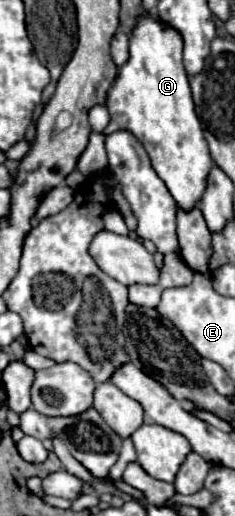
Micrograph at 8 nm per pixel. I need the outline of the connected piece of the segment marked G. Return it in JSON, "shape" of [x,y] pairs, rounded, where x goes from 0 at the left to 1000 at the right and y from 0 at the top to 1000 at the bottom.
{"shape":[[[596,33],[587,48],[562,60],[562,76],[553,76],[553,114],[502,134],[502,149],[451,188],[451,207],[460,207],[477,231],[468,231],[460,246],[434,254],[434,262],[468,262],[511,250],[553,254],[613,281],[655,331],[698,351],[698,359],[715,362],[715,370],[740,382],[740,390],[757,393],[757,401],[783,409],[843,401],[843,393],[877,370],[885,335],[894,335],[911,312],[894,308],[894,293],[877,285],[860,242],[826,215],[800,145],[774,126],[774,76],[740,56],[706,52],[681,37]]]}

